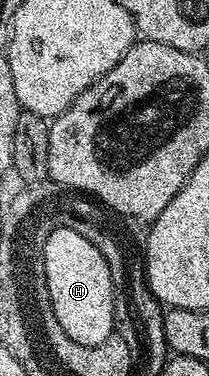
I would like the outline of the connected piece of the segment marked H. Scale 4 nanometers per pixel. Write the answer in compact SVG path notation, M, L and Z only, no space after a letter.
M59 228L51 232L47 237L46 247L43 248L43 260L45 261L47 276L47 291L50 292L51 308L55 312L55 320L59 320L63 332L75 340L75 344L103 344L115 330L113 316L113 281L111 280L111 268L99 248L95 248L86 237L71 228Z

